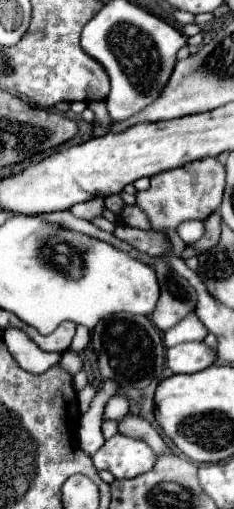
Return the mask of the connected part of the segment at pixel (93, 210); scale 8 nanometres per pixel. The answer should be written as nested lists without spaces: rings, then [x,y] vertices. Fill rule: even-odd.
[[[95,197],[93,201],[87,201],[87,203],[79,203],[79,205],[73,205],[71,207],[71,213],[75,217],[81,217],[81,219],[95,219],[95,217],[101,217],[105,211],[105,199],[103,197]]]

